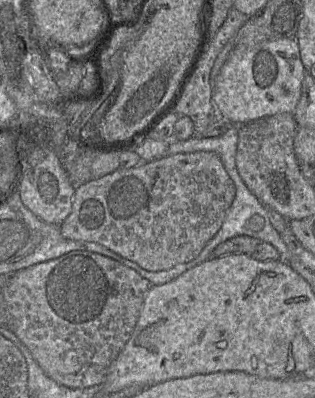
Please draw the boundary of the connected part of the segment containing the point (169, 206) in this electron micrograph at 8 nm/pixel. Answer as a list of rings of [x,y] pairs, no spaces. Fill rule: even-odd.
[[[198,151],[164,156],[158,160],[147,162],[143,165],[137,165],[136,167],[127,169],[118,168],[110,174],[98,179],[92,179],[76,188],[73,195],[71,212],[60,225],[60,230],[62,236],[66,239],[96,242],[120,256],[137,263],[147,271],[163,271],[178,264],[190,262],[201,253],[203,248],[221,228],[234,198],[235,186],[217,154],[213,152]]]

